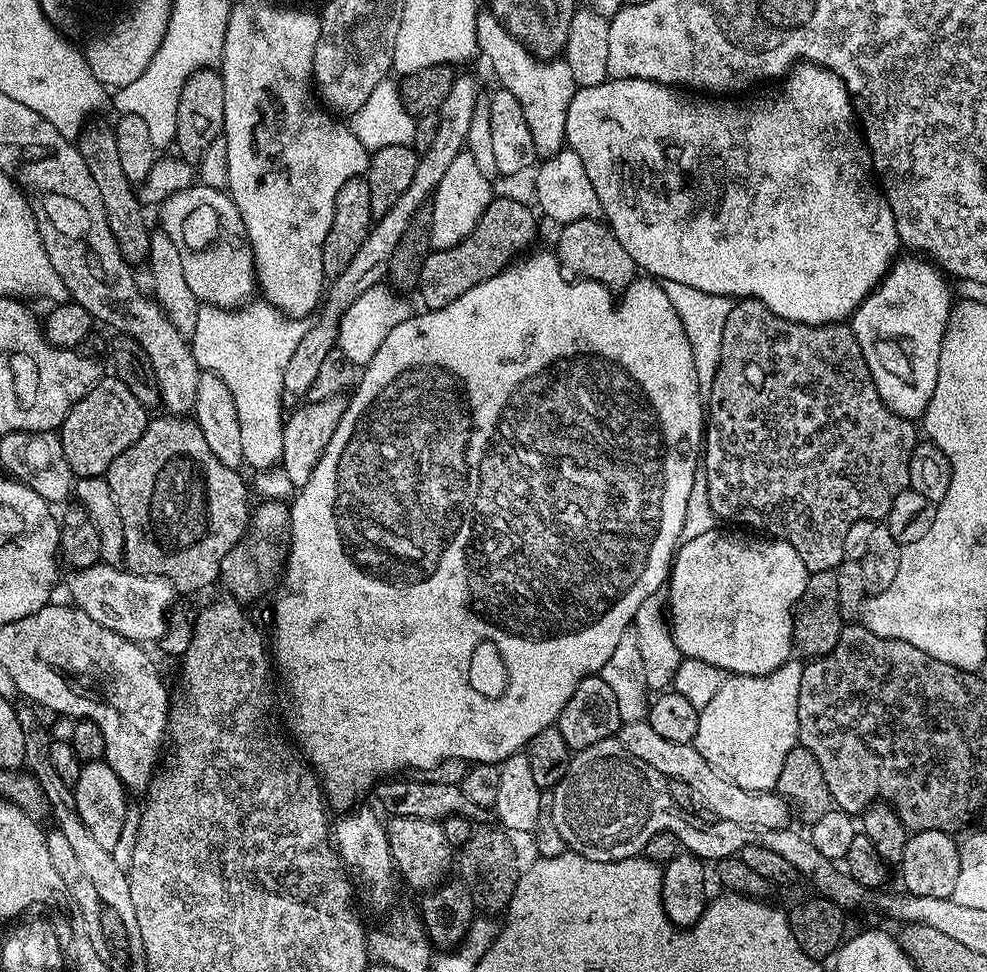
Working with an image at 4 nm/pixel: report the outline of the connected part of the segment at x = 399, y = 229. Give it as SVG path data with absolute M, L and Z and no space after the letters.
M457 75L450 95L442 101L440 111L436 113L438 131L434 134L434 142L430 145L430 150L419 153L418 170L414 170L410 187L403 194L398 194L398 202L394 202L394 206L390 206L390 210L386 210L386 214L373 223L366 242L362 242L358 254L354 254L350 266L346 266L346 270L342 270L342 274L329 283L332 284L329 288L327 285L326 299L323 301L322 308L325 308L333 318L343 316L352 303L362 298L362 294L366 294L366 290L370 290L387 277L390 258L393 257L394 250L397 249L398 242L401 241L402 234L410 223L410 218L414 217L419 207L429 203L436 195L438 182L442 182L450 162L454 162L454 158L458 158L458 154L465 151L470 118L474 118L474 110L481 100L479 82L472 76Z

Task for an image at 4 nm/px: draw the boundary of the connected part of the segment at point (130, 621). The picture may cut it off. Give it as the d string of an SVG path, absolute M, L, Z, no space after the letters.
M98 563L89 568L78 568L68 580L71 603L80 608L98 626L122 634L122 638L135 640L141 646L155 645L166 630L168 612L172 609L178 593L164 576L134 574L123 566Z

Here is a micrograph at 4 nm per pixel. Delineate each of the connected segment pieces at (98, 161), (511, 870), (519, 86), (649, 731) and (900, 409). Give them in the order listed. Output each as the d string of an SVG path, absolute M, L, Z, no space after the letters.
M85 123L80 129L78 147L82 162L86 162L90 175L98 186L98 194L102 197L102 206L106 210L106 223L110 225L110 234L114 234L114 242L118 242L118 250L122 250L122 258L126 258L133 266L143 265L148 259L152 237L150 227L144 221L145 205L141 204L137 189L122 170L113 125L92 123Z
M477 827L470 834L470 840L466 842L466 846L462 846L458 850L458 860L460 856L459 879L473 896L475 907L481 913L503 913L507 909L508 903L512 901L516 884L520 881L521 869L516 868L516 848L512 845L511 839L513 840L513 837L499 827Z
M481 10L476 15L476 46L482 56L484 52L485 58L492 63L492 72L497 80L495 83L518 98L522 114L526 114L526 123L530 125L537 153L547 158L561 151L566 144L566 110L578 87L570 74L570 66L562 58L534 55L521 40L504 29L490 10Z
M647 719L629 724L621 723L618 738L634 758L642 758L646 766L654 766L658 774L662 774L665 780L681 780L686 786L692 787L700 799L701 805L709 808L711 814L717 820L726 822L738 822L745 824L753 830L765 828L789 827L788 812L790 816L790 805L783 796L775 791L750 792L736 784L735 779L729 779L720 773L698 752L692 742L670 742L670 738L662 738L654 726L650 726Z
M916 254L897 259L876 289L856 307L850 317L850 327L856 335L858 346L866 358L866 366L874 378L874 386L894 414L915 421L923 417L926 406L938 382L938 358L942 354L942 340L948 329L948 316L952 313L954 299L949 277L927 258Z

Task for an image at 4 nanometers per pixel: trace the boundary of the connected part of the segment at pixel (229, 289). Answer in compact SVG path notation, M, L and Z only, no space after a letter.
M196 182L191 188L166 197L162 204L164 208L168 207L166 230L170 238L174 238L182 254L182 270L186 273L186 283L190 285L190 290L194 290L197 300L225 310L247 305L253 299L252 291L255 293L258 288L254 254L248 241L246 226L242 222L242 214L238 214L238 206L234 206L227 191L210 189L201 182Z

